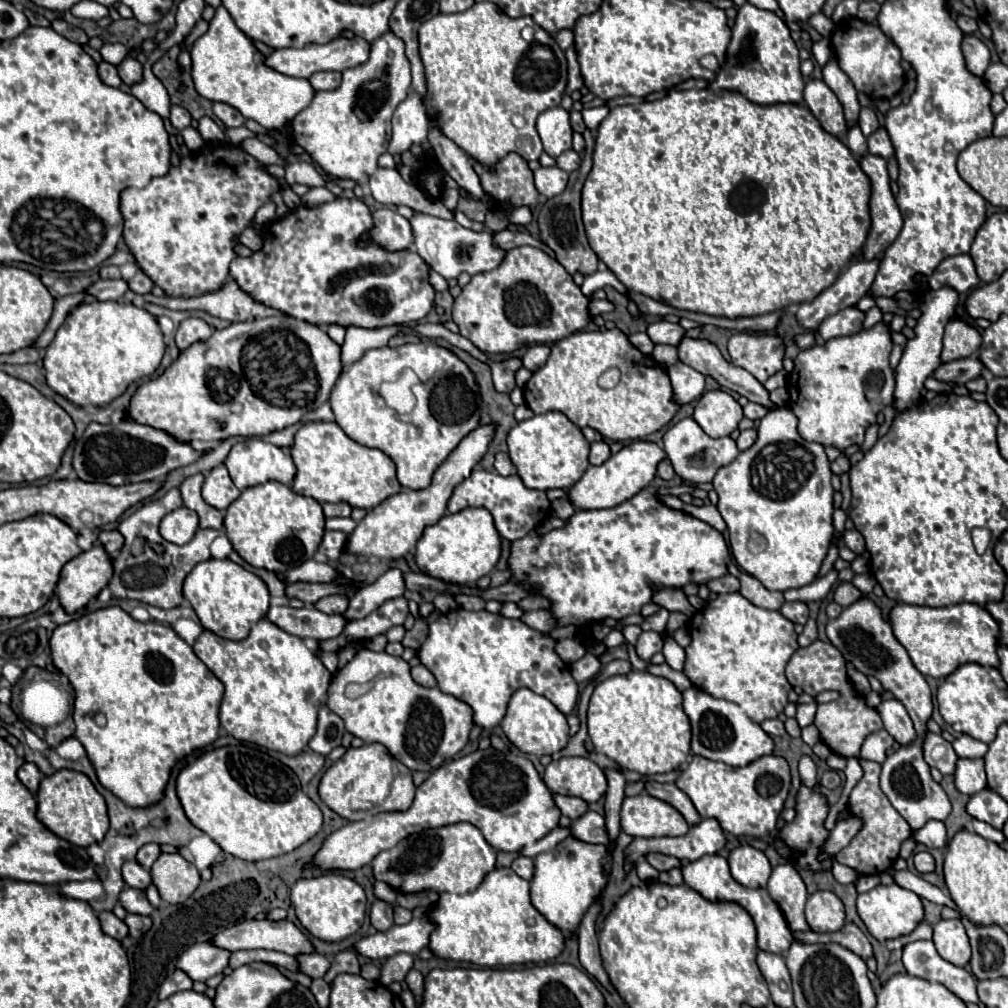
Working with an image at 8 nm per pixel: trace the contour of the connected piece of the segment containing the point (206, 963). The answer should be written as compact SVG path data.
M199 942L185 950L185 954L181 954L177 968L185 970L189 978L205 982L207 978L221 974L229 966L229 956L231 952L225 948L219 948L211 942Z

